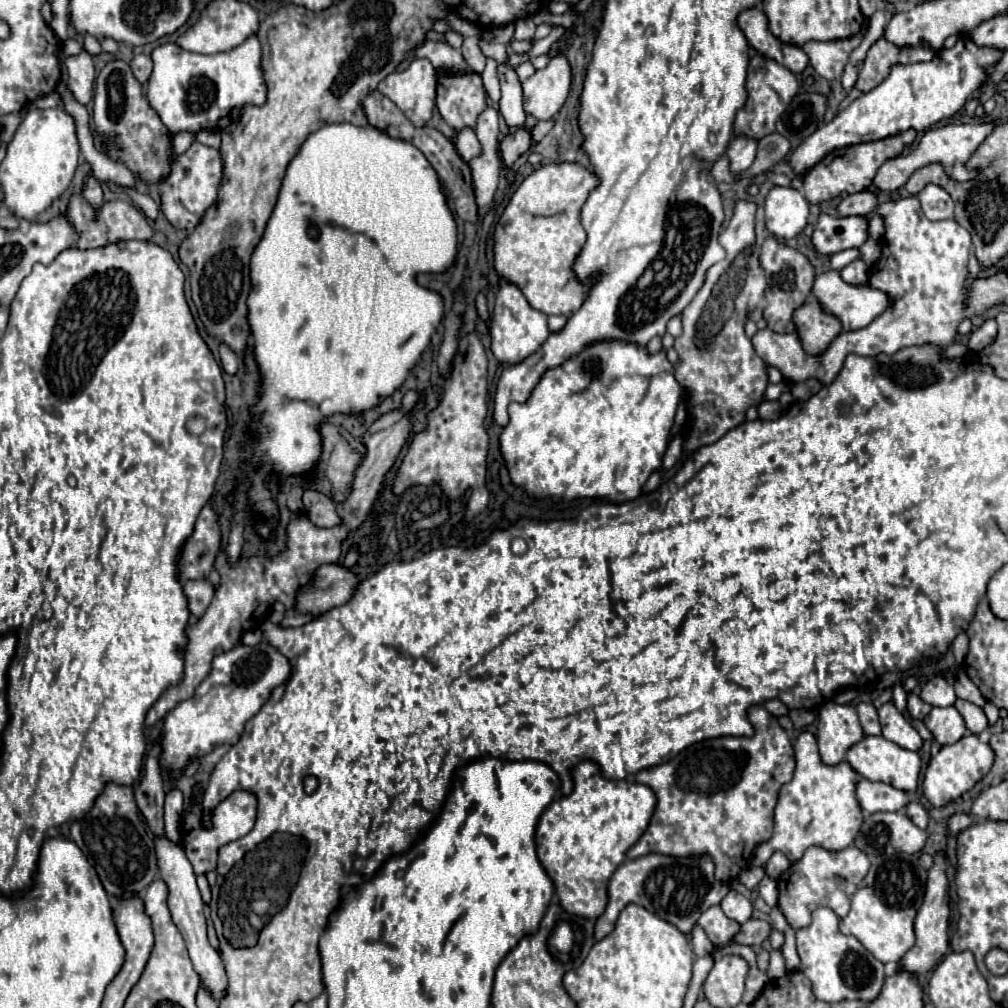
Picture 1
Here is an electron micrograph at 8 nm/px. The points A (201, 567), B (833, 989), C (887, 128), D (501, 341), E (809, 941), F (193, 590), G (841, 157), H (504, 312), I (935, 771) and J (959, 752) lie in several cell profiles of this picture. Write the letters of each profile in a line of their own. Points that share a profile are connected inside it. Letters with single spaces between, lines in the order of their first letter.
A
B E
C
D H
F
G
I J

